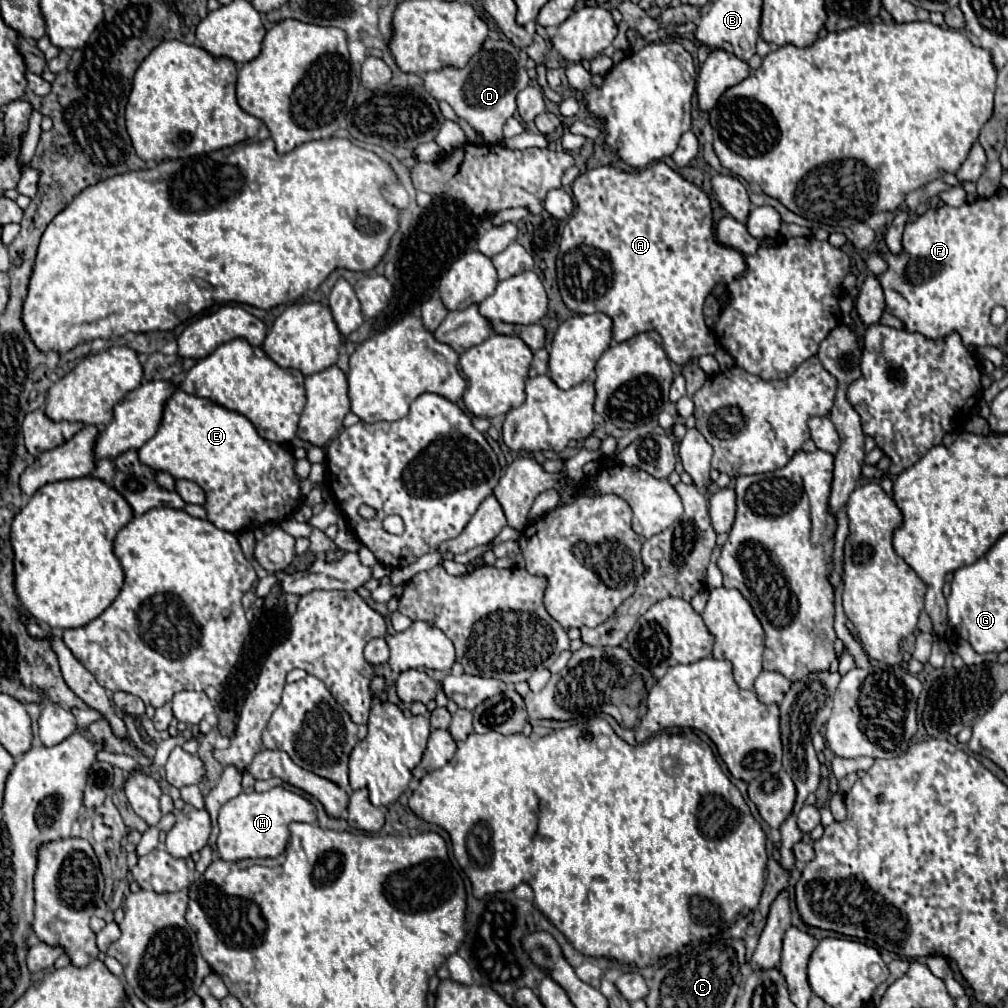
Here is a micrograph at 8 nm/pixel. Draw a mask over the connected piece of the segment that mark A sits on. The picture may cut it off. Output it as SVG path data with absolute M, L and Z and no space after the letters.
M664 161L642 171L590 169L576 177L572 193L576 209L560 234L556 259L558 287L566 307L574 313L606 313L614 321L614 341L618 343L644 331L660 333L670 361L678 365L702 355L714 355L718 342L704 323L704 299L718 283L730 283L742 275L746 263L740 251L716 243L710 197Z

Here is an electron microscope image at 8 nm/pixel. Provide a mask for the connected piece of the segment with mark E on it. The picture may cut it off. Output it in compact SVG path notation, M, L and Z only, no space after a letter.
M178 389L164 411L162 423L156 431L156 435L144 443L138 449L140 461L156 471L166 471L174 479L188 479L196 481L206 491L206 513L208 519L224 529L224 531L254 531L260 527L260 511L262 511L262 525L280 523L288 513L296 511L302 505L302 493L300 493L300 477L294 473L296 457L290 451L290 445L278 445L262 439L256 431L256 427L240 413L230 411L222 405L216 405L210 399L188 395L182 389Z

